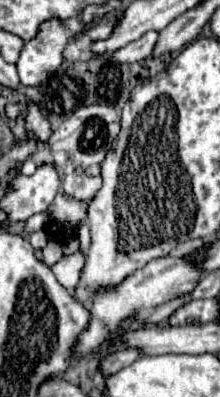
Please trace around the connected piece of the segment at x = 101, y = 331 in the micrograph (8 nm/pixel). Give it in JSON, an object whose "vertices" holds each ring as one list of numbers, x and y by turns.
{"vertices":[[165,256,165,258,149,262,145,268,141,268,141,272,135,272,133,276,129,276,129,280,125,280,125,284,121,284,121,288,113,288,113,292,101,292,101,296,97,296,97,300,93,300,93,306,91,306,93,318,89,322,89,328,81,334,81,340,77,342,73,356,81,358,89,352,95,352,107,340,109,332,119,328,123,318,139,316,147,308,155,308,175,296,191,292,197,284,199,276,201,276,201,272,197,272,191,256,183,256,183,258,181,256]]}

